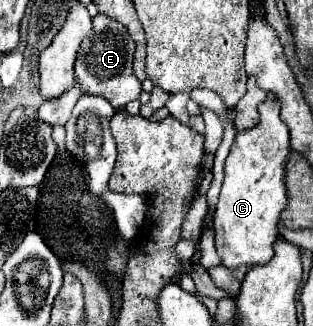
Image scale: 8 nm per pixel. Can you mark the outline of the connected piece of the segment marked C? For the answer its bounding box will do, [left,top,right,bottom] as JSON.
[214,101,290,269]

